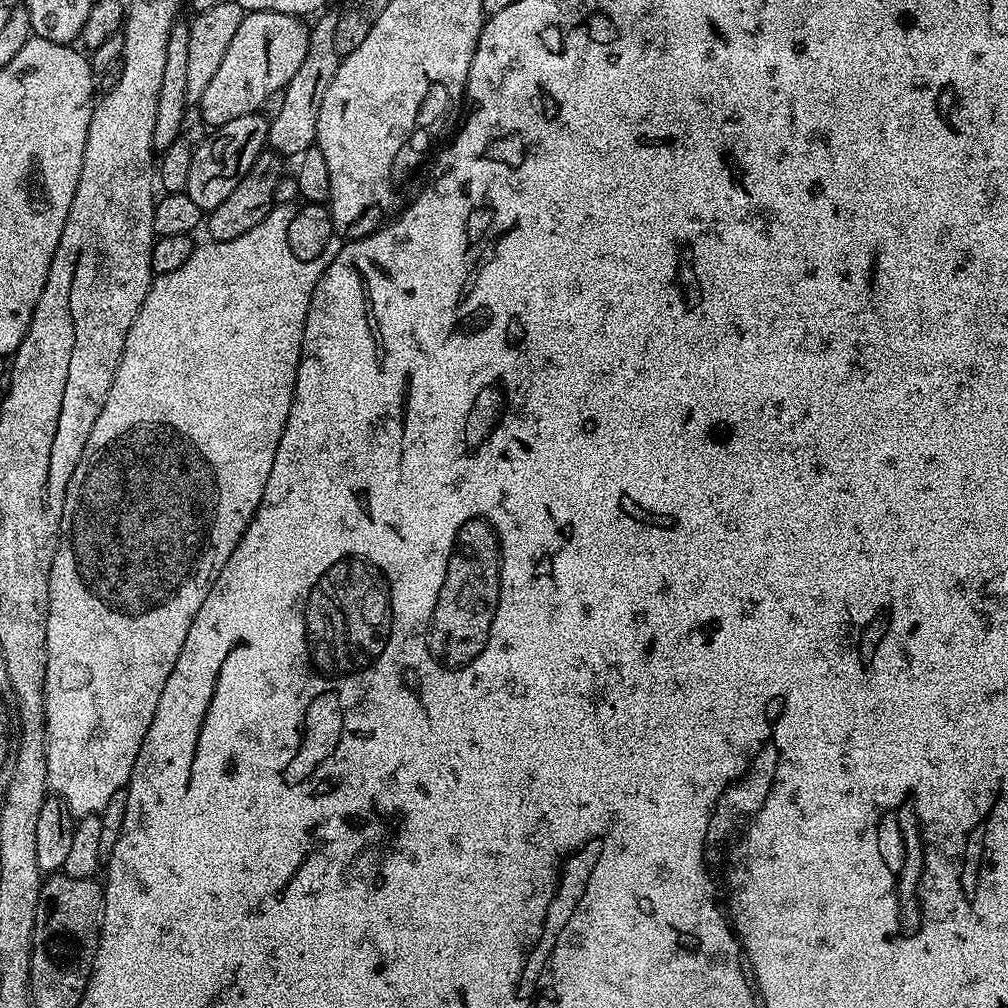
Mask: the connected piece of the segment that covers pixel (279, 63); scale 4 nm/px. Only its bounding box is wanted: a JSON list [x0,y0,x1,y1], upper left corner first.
[198,12,309,129]

